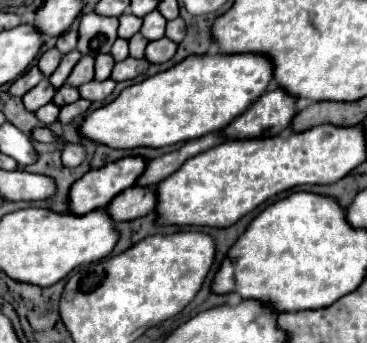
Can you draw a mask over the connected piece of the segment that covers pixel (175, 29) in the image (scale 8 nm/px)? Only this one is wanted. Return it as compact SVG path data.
M174 18L166 24L166 38L180 42L184 38L184 20L182 18Z

